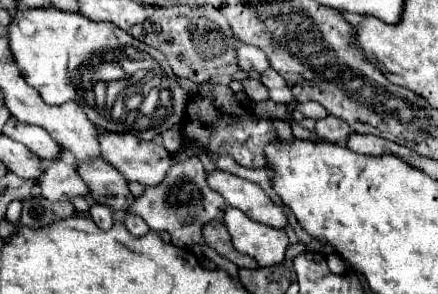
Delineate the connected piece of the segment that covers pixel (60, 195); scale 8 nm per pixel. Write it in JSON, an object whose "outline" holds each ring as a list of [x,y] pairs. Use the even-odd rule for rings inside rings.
{"outline":[[[65,155],[63,159],[55,161],[41,177],[39,177],[41,195],[49,201],[69,201],[73,197],[89,197],[87,185],[79,179],[75,171],[75,159]]]}

